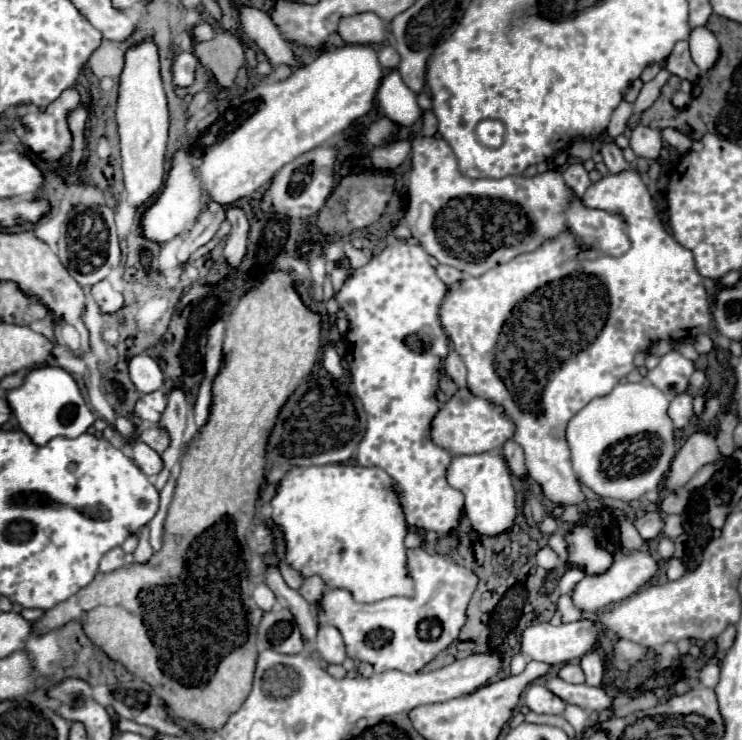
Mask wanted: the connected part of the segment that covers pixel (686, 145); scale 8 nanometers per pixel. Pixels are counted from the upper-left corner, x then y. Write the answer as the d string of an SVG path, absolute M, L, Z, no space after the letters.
M673 128L661 130L661 136L663 136L663 140L667 140L667 142L669 142L673 148L677 148L679 152L687 152L687 150L691 148L689 136L685 136L685 134L681 134L681 132L673 130Z

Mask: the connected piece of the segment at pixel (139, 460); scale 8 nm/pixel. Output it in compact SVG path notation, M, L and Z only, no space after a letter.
M137 442L131 448L131 456L133 462L147 474L147 476L157 476L163 470L163 460L161 454L157 454L151 446L147 446L145 442Z

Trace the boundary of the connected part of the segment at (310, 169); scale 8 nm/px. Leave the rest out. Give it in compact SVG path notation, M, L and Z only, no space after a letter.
M317 146L301 156L297 156L293 162L281 168L281 172L275 174L271 188L265 192L261 200L263 212L283 212L291 218L309 218L317 214L329 194L335 188L335 162L337 162L337 148L331 146Z

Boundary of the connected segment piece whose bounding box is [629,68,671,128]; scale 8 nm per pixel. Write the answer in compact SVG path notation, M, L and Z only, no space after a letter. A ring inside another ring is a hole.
M663 68L651 82L647 82L647 84L643 84L643 90L641 90L641 94L639 94L639 98L637 98L637 102L633 104L633 116L631 116L631 120L629 120L629 126L633 128L633 126L637 126L639 124L639 118L641 118L641 112L643 110L647 110L657 98L659 98L659 94L661 94L661 88L667 84L667 80L671 78L671 74Z

